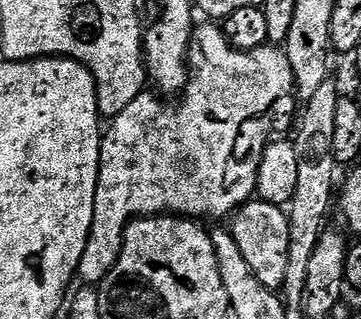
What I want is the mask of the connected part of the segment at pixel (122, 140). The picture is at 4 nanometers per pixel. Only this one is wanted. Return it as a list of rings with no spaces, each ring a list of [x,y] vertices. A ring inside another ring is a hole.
[[[197,25],[193,29],[188,45],[188,84],[179,95],[176,110],[167,106],[163,97],[145,92],[118,117],[111,119],[109,126],[112,127],[103,131],[98,188],[94,196],[94,224],[78,271],[79,281],[84,281],[81,283],[99,284],[112,271],[129,222],[157,216],[183,216],[189,220],[227,219],[256,194],[256,173],[260,163],[255,157],[251,158],[250,147],[236,145],[244,134],[244,126],[248,126],[250,145],[259,147],[265,141],[264,133],[274,129],[280,118],[276,105],[281,102],[288,106],[294,102],[294,72],[283,49],[265,44],[253,50],[235,50],[219,25],[208,25],[212,26]]]

